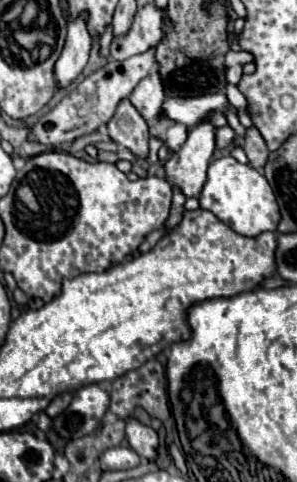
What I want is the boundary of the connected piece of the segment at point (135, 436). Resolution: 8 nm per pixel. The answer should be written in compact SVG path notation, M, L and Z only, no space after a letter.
M131 419L127 423L127 441L129 441L131 449L137 455L143 455L147 461L155 461L157 459L159 437L151 427L145 427L139 421Z

